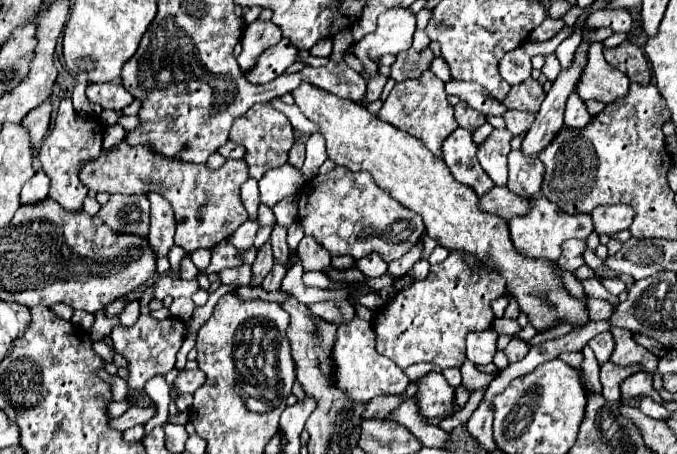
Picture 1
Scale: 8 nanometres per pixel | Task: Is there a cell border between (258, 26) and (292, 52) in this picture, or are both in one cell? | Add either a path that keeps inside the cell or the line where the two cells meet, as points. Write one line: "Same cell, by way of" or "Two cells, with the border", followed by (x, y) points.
Two cells, with the border (245, 73), (254, 68), (259, 56), (266, 49), (273, 47), (283, 38)

